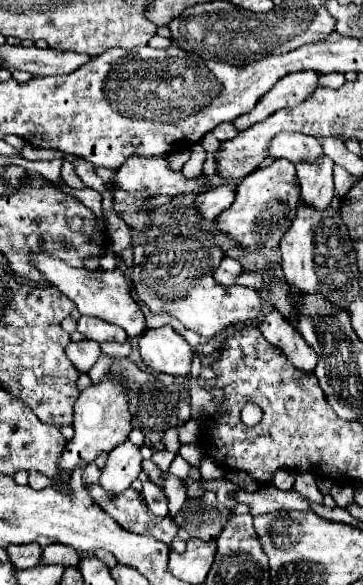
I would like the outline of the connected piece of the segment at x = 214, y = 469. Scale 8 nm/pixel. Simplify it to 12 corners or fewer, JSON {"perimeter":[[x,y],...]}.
{"perimeter":[[210,459],[200,461],[204,479],[220,479],[224,469]]}

